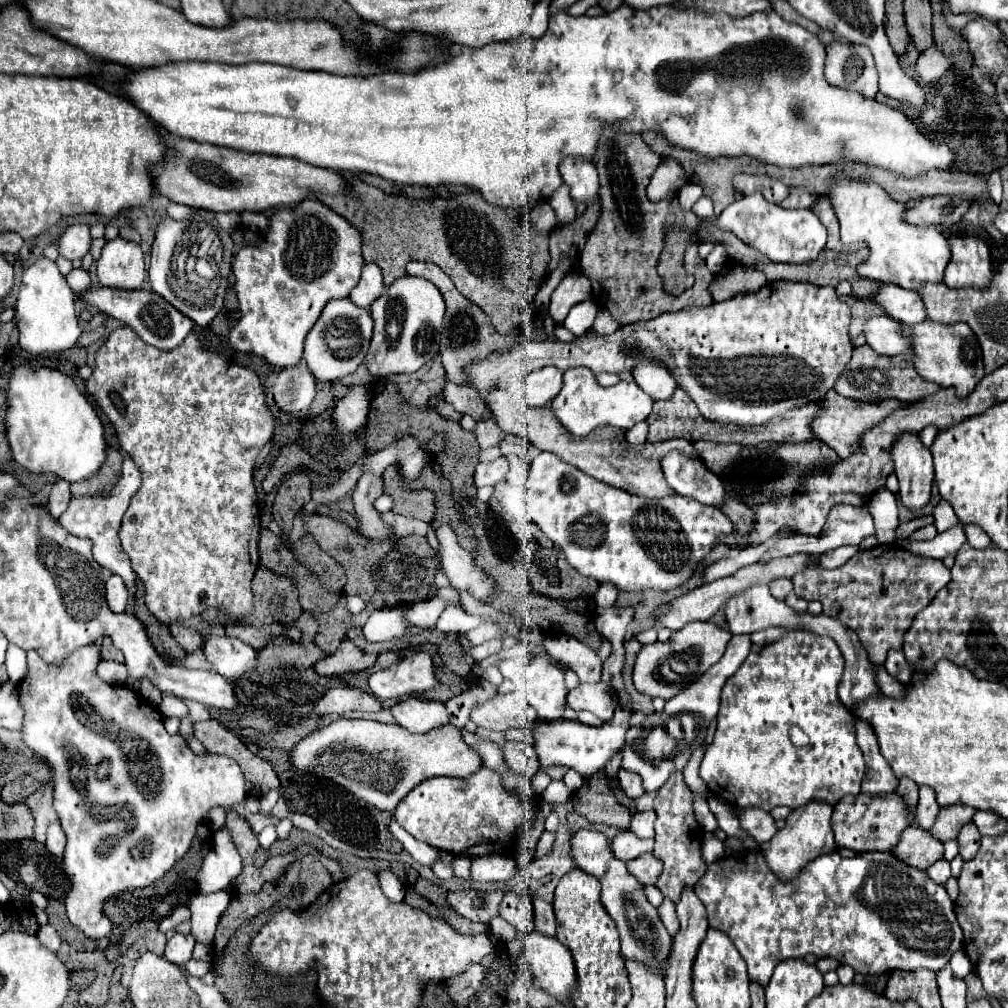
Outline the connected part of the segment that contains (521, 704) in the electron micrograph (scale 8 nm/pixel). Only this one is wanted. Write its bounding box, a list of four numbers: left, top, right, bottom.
[469,695,537,731]

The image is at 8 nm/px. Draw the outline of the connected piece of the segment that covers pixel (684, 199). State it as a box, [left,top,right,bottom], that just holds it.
[679,183,703,205]

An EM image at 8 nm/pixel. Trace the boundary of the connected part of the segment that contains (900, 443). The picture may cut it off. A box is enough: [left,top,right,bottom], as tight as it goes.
[893,433,933,513]

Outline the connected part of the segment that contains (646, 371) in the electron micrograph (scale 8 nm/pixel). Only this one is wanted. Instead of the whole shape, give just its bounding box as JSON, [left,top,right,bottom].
[633,363,677,401]

